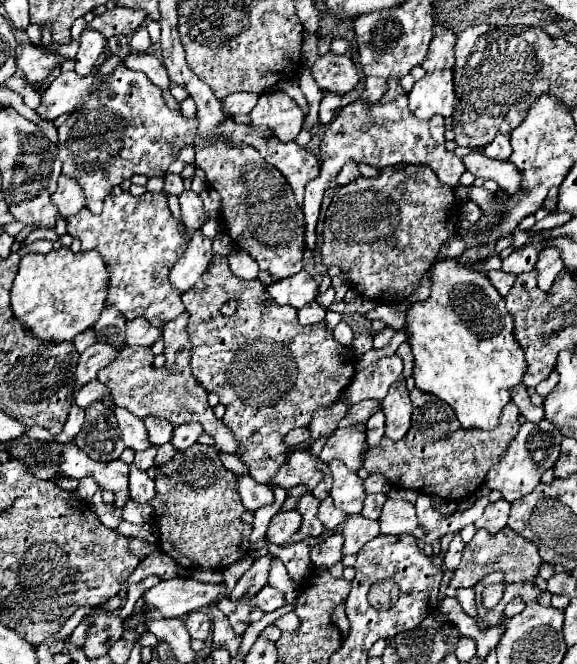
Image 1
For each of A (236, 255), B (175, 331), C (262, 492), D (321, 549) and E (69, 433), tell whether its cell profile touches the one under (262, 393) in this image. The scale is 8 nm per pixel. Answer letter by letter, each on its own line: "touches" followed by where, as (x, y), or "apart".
A: touches (236, 274)
B: touches (189, 335)
C: touches (256, 480)
D: apart
E: apart

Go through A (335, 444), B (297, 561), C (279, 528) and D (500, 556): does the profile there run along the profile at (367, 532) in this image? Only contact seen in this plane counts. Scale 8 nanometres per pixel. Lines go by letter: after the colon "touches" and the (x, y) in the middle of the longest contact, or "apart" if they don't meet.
A: apart
B: apart
C: apart
D: apart

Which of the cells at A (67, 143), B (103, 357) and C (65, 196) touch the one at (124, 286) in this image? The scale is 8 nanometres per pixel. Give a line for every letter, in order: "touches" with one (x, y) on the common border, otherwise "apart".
A: touches (103, 203)
B: apart
C: touches (76, 212)

